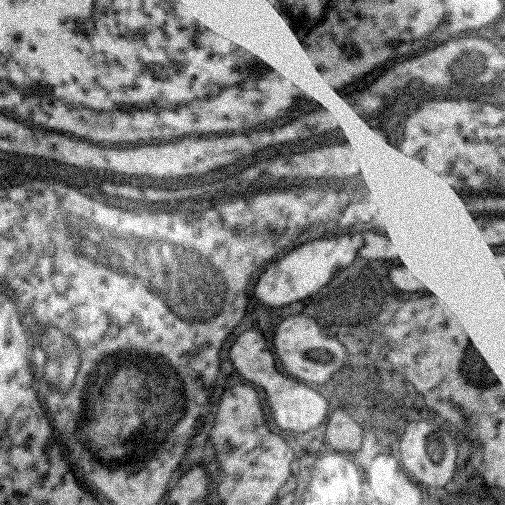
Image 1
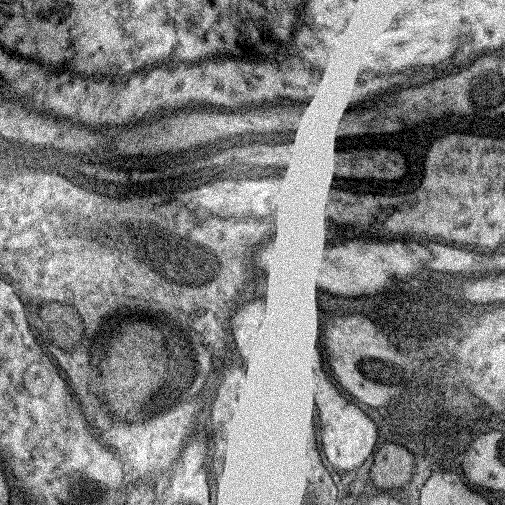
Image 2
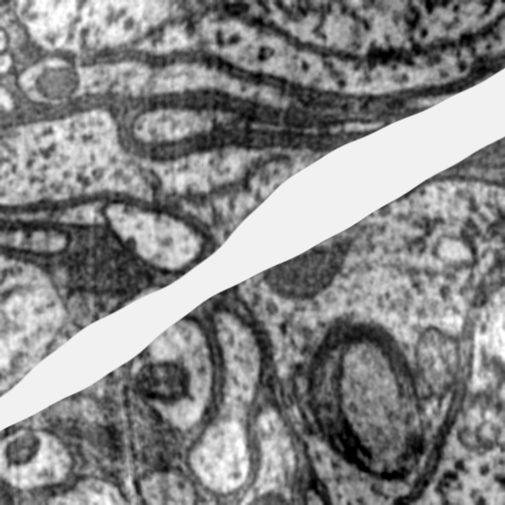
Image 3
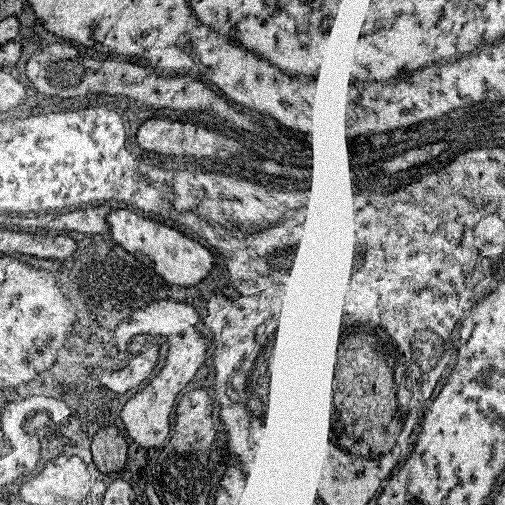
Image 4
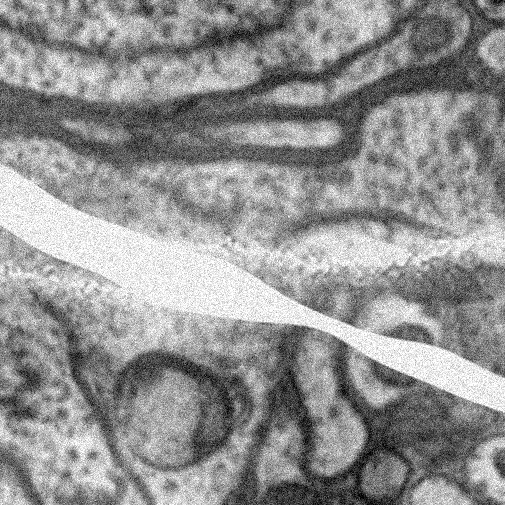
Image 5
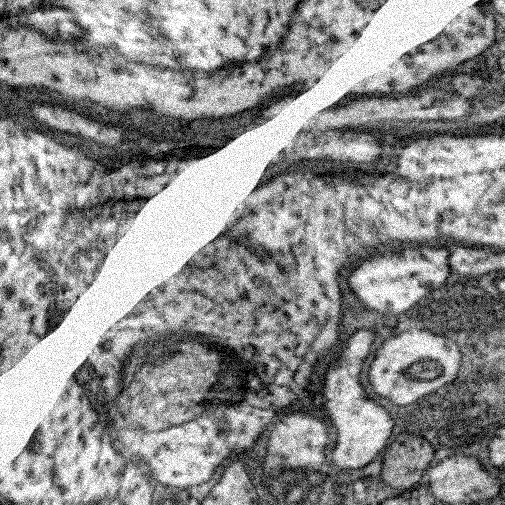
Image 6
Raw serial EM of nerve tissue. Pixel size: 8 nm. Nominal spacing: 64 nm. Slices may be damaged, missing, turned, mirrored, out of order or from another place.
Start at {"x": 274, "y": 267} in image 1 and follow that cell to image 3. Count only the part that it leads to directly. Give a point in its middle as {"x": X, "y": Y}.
{"x": 163, "y": 242}

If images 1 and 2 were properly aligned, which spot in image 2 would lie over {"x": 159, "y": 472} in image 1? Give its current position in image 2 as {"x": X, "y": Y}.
{"x": 174, "y": 425}

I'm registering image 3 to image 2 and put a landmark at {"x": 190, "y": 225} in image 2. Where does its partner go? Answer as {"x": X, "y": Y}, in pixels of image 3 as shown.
{"x": 253, "y": 185}

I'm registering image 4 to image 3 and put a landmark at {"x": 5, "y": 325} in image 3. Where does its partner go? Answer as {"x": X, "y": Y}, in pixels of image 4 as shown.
{"x": 23, "y": 324}

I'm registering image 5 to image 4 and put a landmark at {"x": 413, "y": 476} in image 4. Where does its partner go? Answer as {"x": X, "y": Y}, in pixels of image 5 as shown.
{"x": 113, "y": 476}

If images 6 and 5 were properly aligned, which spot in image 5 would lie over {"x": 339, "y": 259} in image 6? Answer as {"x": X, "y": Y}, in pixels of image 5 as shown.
{"x": 281, "y": 228}

